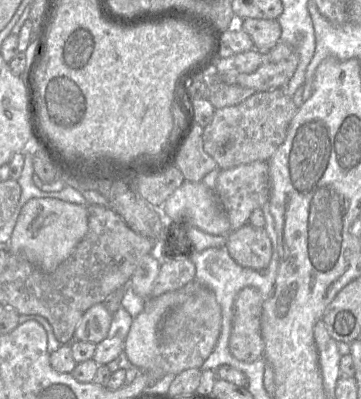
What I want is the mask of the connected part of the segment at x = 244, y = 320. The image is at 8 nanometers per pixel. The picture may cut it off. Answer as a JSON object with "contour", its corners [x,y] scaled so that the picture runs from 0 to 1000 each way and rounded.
{"contour":[[[679,719],[651,749],[651,802],[634,845],[640,887],[673,907],[731,895],[734,857],[723,835],[731,752],[704,719]]]}

